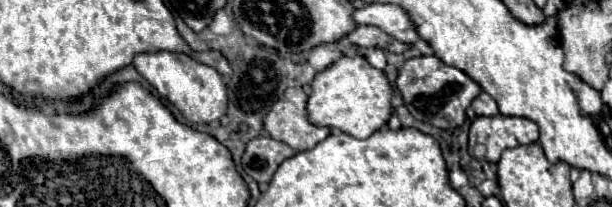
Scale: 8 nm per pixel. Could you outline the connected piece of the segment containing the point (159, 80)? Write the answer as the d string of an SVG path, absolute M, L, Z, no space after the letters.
M143 52L133 58L133 66L163 98L175 104L189 122L213 122L227 112L227 86L219 72L187 54Z

